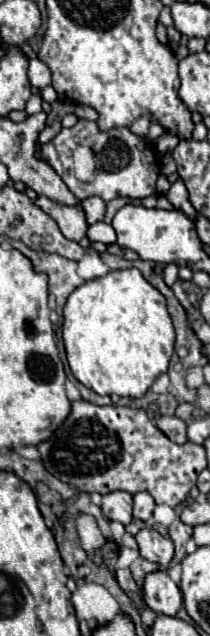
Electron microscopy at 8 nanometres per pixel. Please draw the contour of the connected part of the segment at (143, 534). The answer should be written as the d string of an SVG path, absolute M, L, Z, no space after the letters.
M150 527L140 529L136 533L136 543L138 543L140 557L144 557L148 561L154 561L154 563L160 563L160 565L168 565L172 555L174 555L172 541L168 537L164 537L164 535L156 533Z

